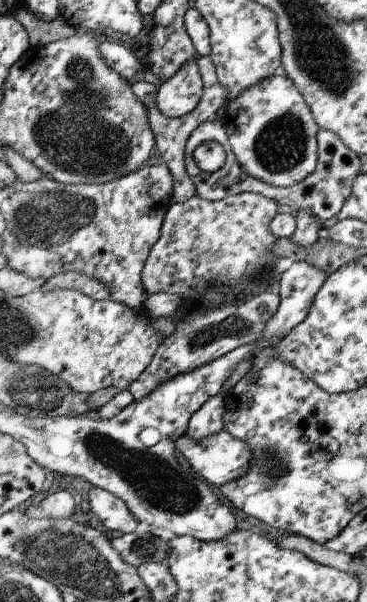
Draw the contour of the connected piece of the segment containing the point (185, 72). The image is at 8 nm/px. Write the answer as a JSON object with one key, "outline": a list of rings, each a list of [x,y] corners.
{"outline":[[[195,61],[184,63],[172,78],[158,83],[156,104],[165,117],[180,117],[196,107],[202,95],[202,83]]]}

